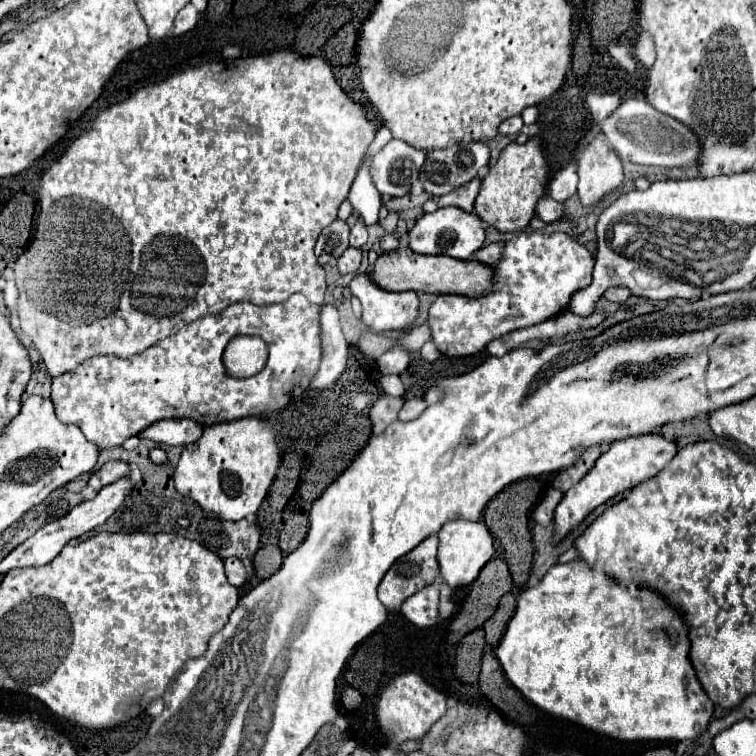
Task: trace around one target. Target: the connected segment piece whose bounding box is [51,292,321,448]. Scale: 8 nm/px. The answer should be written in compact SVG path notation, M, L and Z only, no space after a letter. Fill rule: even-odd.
M301 292L289 296L285 302L271 306L255 306L251 302L227 306L223 314L213 314L211 318L199 318L191 326L183 326L177 334L149 346L147 350L131 358L99 356L91 362L83 362L79 370L65 372L53 378L51 402L55 414L65 424L75 424L81 428L85 438L97 448L121 446L125 438L139 434L147 426L163 418L189 418L203 426L237 420L243 416L267 416L279 412L291 404L293 398L309 390L313 376L321 362L321 338L319 338L319 306L309 302ZM239 336L259 336L267 342L269 358L265 368L249 378L233 378L223 366L223 352L227 344Z

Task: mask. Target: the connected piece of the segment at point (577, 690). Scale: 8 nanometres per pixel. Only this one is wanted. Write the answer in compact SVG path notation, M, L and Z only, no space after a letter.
M573 560L567 564L557 564L553 566L543 580L533 586L527 588L519 598L517 598L517 608L515 614L511 618L511 622L507 624L505 636L501 638L495 654L503 666L505 676L509 678L509 682L531 702L535 704L539 710L551 714L553 718L571 722L575 726L581 726L587 732L605 736L605 738L613 738L619 742L681 742L681 740L699 740L701 734L705 732L705 726L709 726L711 714L713 714L713 702L707 698L707 694L703 694L703 688L699 686L699 680L695 678L695 672L691 668L689 662L689 640L687 640L687 628L683 624L683 620L679 618L679 614L665 604L665 600L661 596L657 596L651 590L627 590L625 586L613 582L609 576L605 576L603 572L593 572L585 562L581 560Z

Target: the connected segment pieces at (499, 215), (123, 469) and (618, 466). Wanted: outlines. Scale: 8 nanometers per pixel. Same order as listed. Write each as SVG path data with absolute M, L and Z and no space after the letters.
M531 138L527 144L511 142L499 156L497 164L483 178L481 192L475 200L475 214L497 228L499 232L515 232L529 226L535 216L537 202L545 196L551 182L551 168L545 160L541 138Z
M105 462L97 472L91 474L89 486L99 492L103 486L107 486L127 474L129 474L129 466L125 462Z
M645 434L639 438L625 438L625 440L613 442L609 450L603 452L599 460L595 462L595 466L587 472L587 478L583 478L579 486L573 486L571 490L567 490L563 500L559 502L555 510L555 534L557 534L555 540L563 538L569 530L573 530L575 524L579 524L595 506L607 502L615 494L621 494L657 476L671 462L671 458L675 458L675 454L677 454L677 444L673 440L667 440L661 434Z

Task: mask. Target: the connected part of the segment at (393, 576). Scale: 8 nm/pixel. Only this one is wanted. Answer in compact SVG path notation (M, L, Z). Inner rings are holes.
M437 536L425 538L417 548L407 552L379 584L379 600L389 612L399 612L399 606L405 598L415 594L419 588L429 586L439 576L437 566Z

